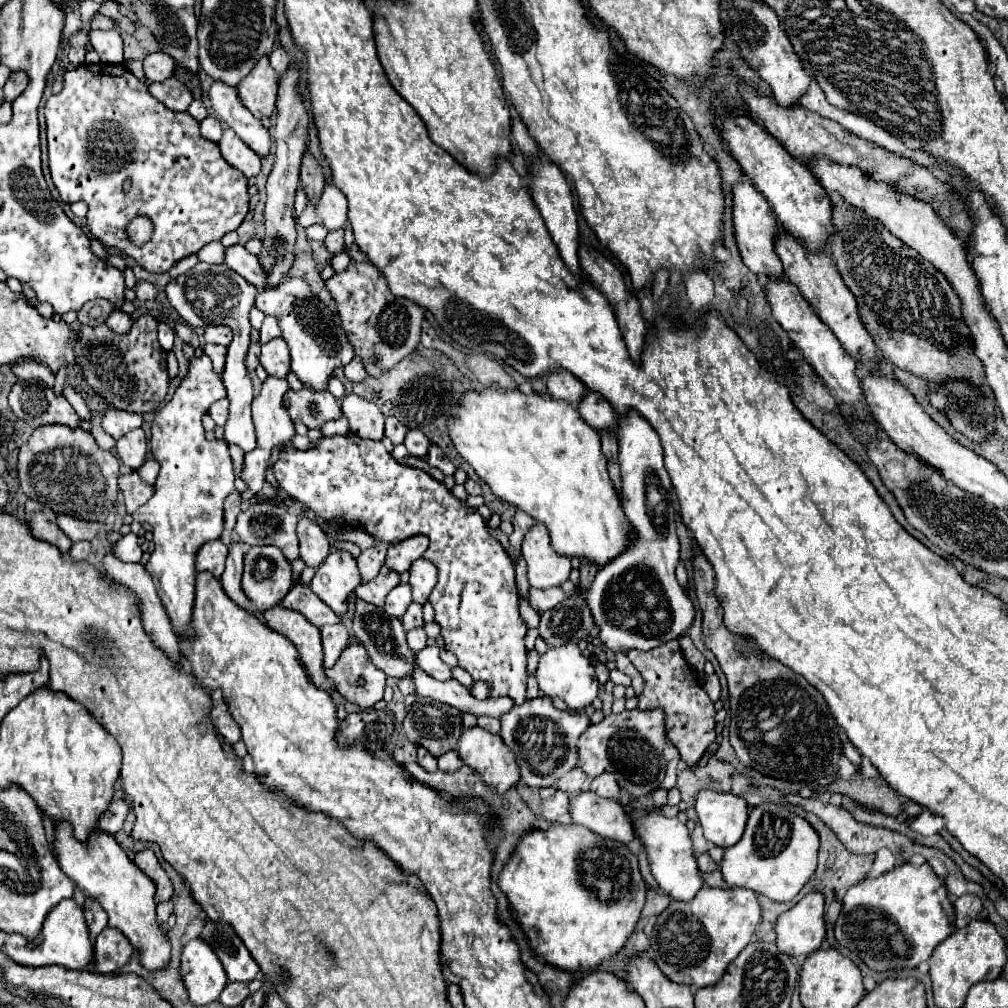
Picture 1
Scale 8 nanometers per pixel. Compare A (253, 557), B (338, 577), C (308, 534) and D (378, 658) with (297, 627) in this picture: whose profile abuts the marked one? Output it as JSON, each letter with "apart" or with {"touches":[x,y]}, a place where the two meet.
{"A":{"touches":[271,608]},"B":"apart","C":"apart","D":"apart"}

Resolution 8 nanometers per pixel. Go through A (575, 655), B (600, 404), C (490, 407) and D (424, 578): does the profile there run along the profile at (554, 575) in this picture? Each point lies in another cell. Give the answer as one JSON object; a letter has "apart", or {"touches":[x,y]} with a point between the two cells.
{"A":"apart","B":"apart","C":{"touches":[550,540]},"D":"apart"}

